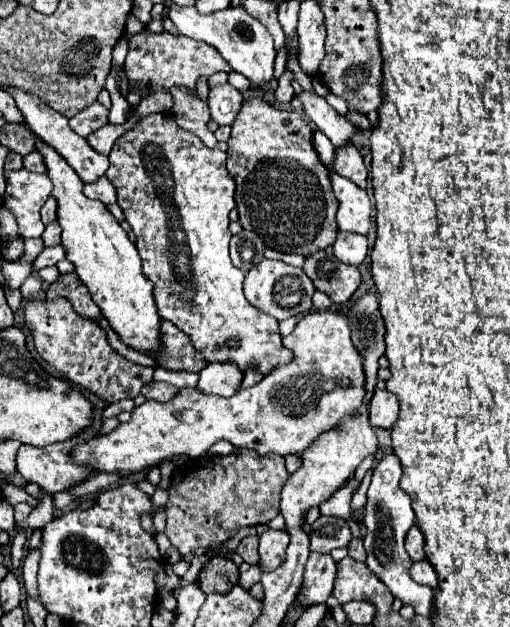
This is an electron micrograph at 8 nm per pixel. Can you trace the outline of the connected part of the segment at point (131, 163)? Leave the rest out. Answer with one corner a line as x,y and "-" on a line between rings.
157,113
157,115
149,115
145,119
141,119
135,129
127,131
125,135
121,135
115,145
113,145
113,151
109,153
109,169
107,169
107,177
109,181
115,185
117,189
117,203
119,207
123,209
125,213
125,219
127,223
131,225
133,233
137,235
137,249
139,249
139,255
141,255
141,261
143,261
143,273
145,277
153,283
153,297
155,297
155,305
159,309
159,315
171,323
175,323
183,333
187,333
193,341
193,347
199,349
199,353
203,355
203,359
207,363
235,363
243,373
247,369
255,369
259,371
261,375
267,375
271,373
275,367
279,365
287,365
289,361
293,361
293,353
289,349
285,349
285,345
281,343
281,335
279,335
279,321
255,307
251,307
251,303
245,299
243,295
243,271
235,269
231,259
229,259
229,239
231,239
231,233
229,233
229,211
235,207
235,183
233,179
229,177
227,169
225,169
225,153
219,149
219,147
205,147
201,143
199,137
195,137
193,133
187,133
183,129
179,129
171,119
167,119
165,113

